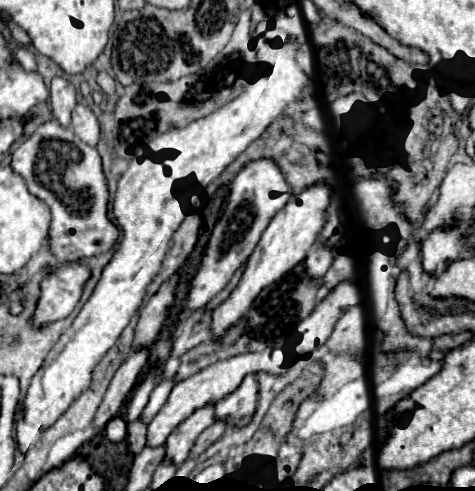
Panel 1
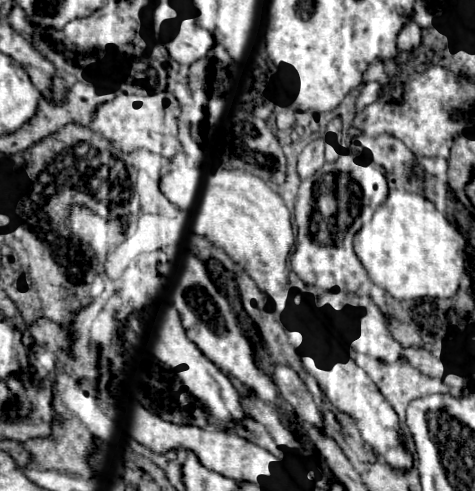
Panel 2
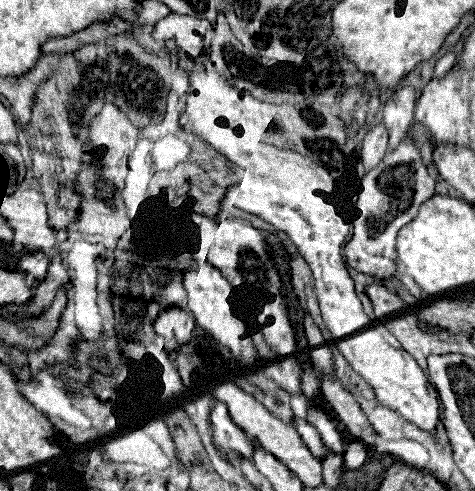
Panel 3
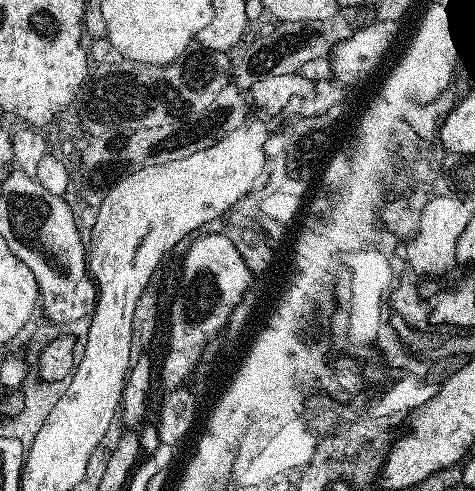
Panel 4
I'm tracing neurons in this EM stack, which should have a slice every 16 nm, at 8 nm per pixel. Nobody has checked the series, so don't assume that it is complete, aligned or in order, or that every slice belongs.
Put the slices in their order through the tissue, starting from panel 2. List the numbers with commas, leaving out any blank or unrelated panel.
2, 1, 3, 4

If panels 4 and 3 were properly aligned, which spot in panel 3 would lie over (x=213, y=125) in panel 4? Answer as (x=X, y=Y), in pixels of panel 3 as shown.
(x=234, y=62)

